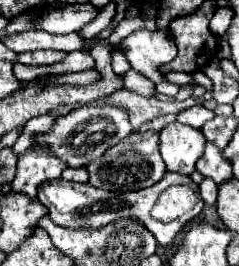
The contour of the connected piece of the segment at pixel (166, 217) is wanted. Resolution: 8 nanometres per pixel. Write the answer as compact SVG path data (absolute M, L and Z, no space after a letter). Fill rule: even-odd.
M166 172L166 176L150 188L144 188L138 192L126 192L126 194L108 192L108 190L100 190L100 188L94 188L88 184L78 184L78 182L56 178L56 180L44 182L44 186L40 186L38 198L48 208L50 220L58 226L100 228L100 226L114 222L118 218L136 218L154 234L154 238L162 246L170 246L176 232L188 220L198 216L200 210L204 208L198 184L194 184L190 176L174 174L174 172Z

